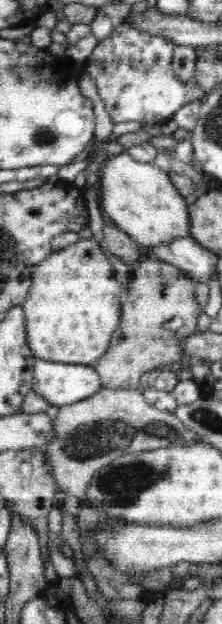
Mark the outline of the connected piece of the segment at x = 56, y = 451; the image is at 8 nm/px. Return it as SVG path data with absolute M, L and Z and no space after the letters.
M100 387L100 391L94 394L93 397L78 401L78 404L56 410L57 415L52 423L54 433L50 433L54 437L44 449L51 459L52 475L57 487L72 493L74 497L84 498L92 477L121 455L203 441L174 414L148 405L138 388Z

